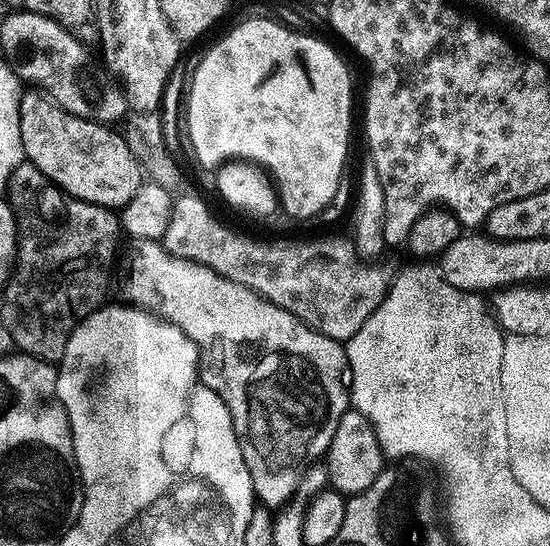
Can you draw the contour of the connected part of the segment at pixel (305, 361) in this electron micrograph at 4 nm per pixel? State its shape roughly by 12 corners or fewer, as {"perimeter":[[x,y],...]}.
{"perimeter":[[161,242],[114,289],[177,325],[279,507],[350,407],[341,342]]}

